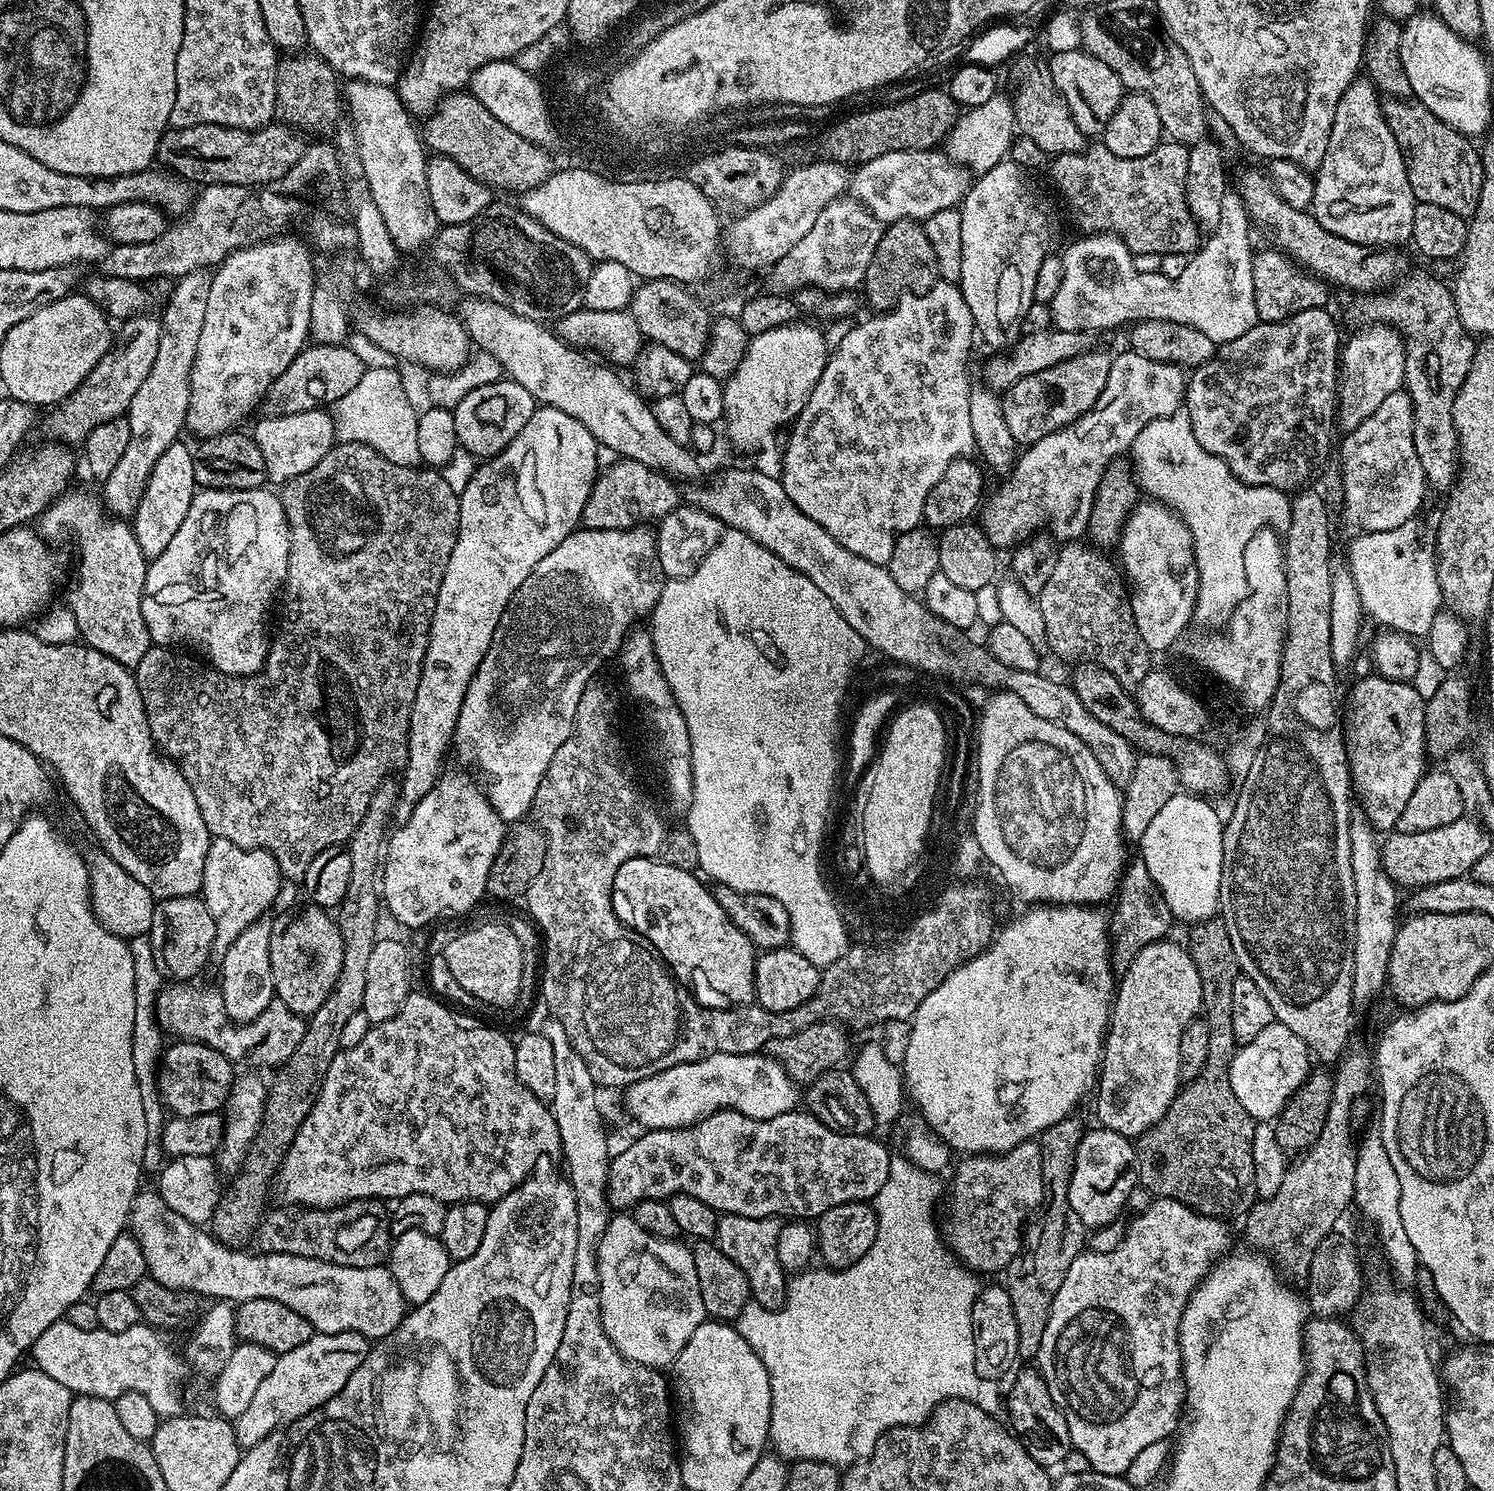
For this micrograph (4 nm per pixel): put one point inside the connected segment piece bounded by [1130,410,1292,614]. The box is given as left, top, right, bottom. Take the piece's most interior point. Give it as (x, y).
(1222, 514)

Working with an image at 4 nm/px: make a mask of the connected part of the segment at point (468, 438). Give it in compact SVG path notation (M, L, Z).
M501 378L494 381L493 384L478 386L478 390L470 390L462 402L452 412L454 420L454 430L459 447L472 453L476 458L491 458L496 456L530 422L530 418L537 410L537 402L517 380L511 378Z

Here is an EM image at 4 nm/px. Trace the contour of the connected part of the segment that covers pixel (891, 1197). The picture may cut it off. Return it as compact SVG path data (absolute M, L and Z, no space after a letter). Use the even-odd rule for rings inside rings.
M898 1154L892 1156L890 1162L890 1174L886 1178L886 1182L882 1185L882 1190L878 1190L876 1199L874 1201L874 1207L876 1210L876 1217L878 1218L878 1234L874 1238L874 1246L870 1246L870 1250L866 1250L866 1254L862 1254L862 1258L858 1258L858 1262L854 1262L854 1266L849 1268L842 1268L839 1270L823 1270L824 1272L812 1272L813 1270L804 1270L795 1277L796 1280L791 1281L790 1287L786 1292L786 1303L782 1308L763 1308L761 1304L750 1302L742 1310L742 1314L734 1322L734 1326L742 1334L742 1338L746 1338L746 1342L750 1342L750 1346L754 1350L754 1354L758 1354L758 1358L762 1358L762 1366L766 1366L766 1374L770 1374L770 1386L772 1387L772 1409L770 1410L770 1430L768 1431L768 1438L771 1447L775 1449L777 1453L785 1461L797 1462L800 1460L817 1460L818 1462L828 1463L830 1460L848 1461L856 1459L857 1456L862 1456L868 1452L869 1448L872 1448L872 1441L879 1436L881 1429L887 1428L888 1424L894 1424L897 1421L900 1423L908 1423L913 1420L920 1420L921 1416L924 1416L925 1412L928 1412L928 1408L932 1407L937 1400L940 1400L944 1396L959 1395L964 1400L972 1400L976 1398L976 1395L980 1392L982 1387L982 1381L978 1370L974 1370L974 1326L972 1325L972 1307L976 1301L976 1293L980 1291L982 1284L978 1282L977 1273L967 1269L959 1260L955 1259L946 1247L945 1241L942 1239L941 1229L938 1227L936 1220L936 1203L941 1203L942 1197L946 1192L945 1181L940 1181L941 1177L935 1172L927 1172L924 1169L920 1169L919 1166L914 1165L905 1158L903 1155Z

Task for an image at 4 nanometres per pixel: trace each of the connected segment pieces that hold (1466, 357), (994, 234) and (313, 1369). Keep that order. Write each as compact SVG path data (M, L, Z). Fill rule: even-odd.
M1405 275L1396 281L1394 290L1381 290L1359 297L1360 312L1368 324L1386 324L1395 328L1404 340L1404 382L1403 391L1407 392L1414 414L1414 450L1418 450L1418 462L1422 462L1424 479L1441 490L1452 487L1458 471L1460 443L1456 437L1456 427L1452 421L1454 398L1466 378L1476 353L1477 341L1464 331L1454 306L1451 287L1432 276Z
M1005 158L990 170L979 173L971 181L968 192L959 205L962 214L962 274L959 290L970 306L970 314L975 331L989 344L992 350L1008 350L1015 345L1021 335L1021 320L1025 307L1034 297L1034 282L1038 278L1038 268L1050 255L1052 244L1052 224L1048 212L1036 201L1034 193L1028 189L1025 169ZM998 198L1008 198L1008 206L998 206Z
M354 1331L338 1334L313 1333L311 1338L294 1350L281 1353L274 1370L265 1378L246 1410L235 1417L233 1428L241 1449L252 1448L262 1438L287 1427L305 1414L320 1408L348 1381L350 1374L361 1365L371 1348L368 1338Z

